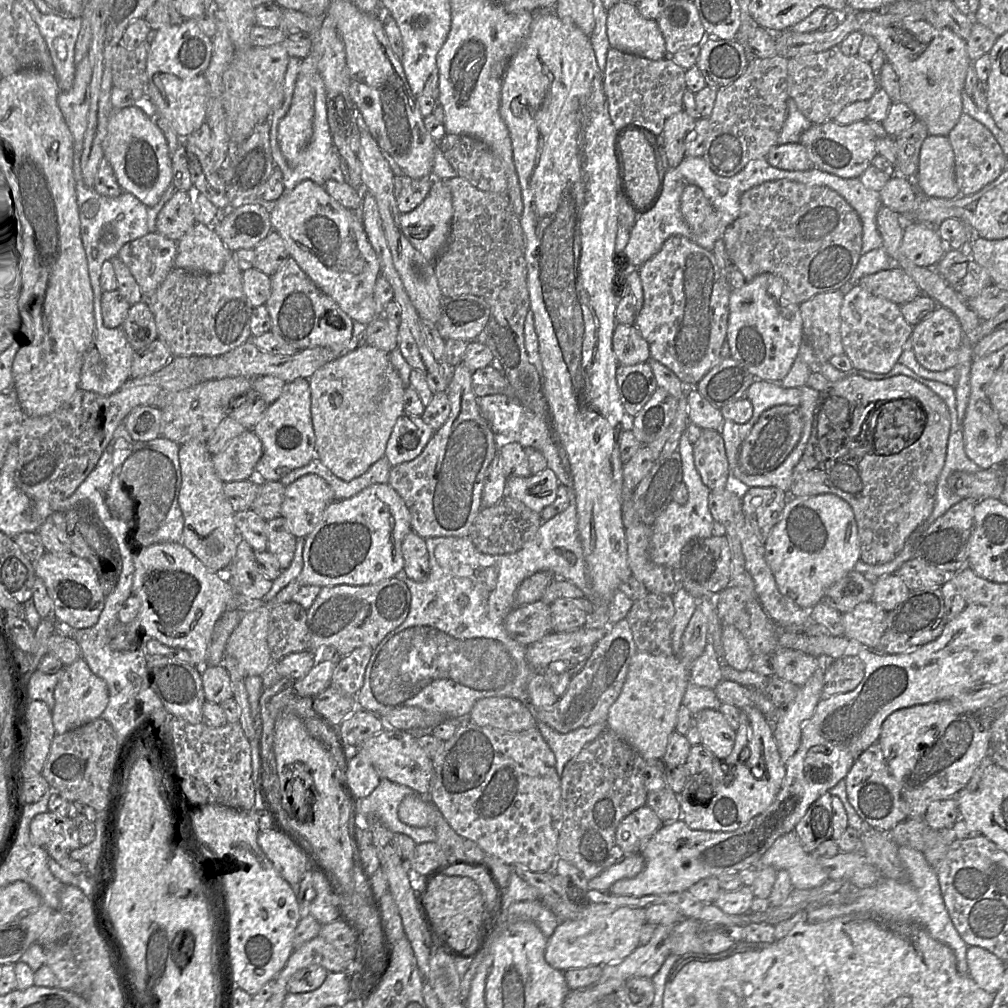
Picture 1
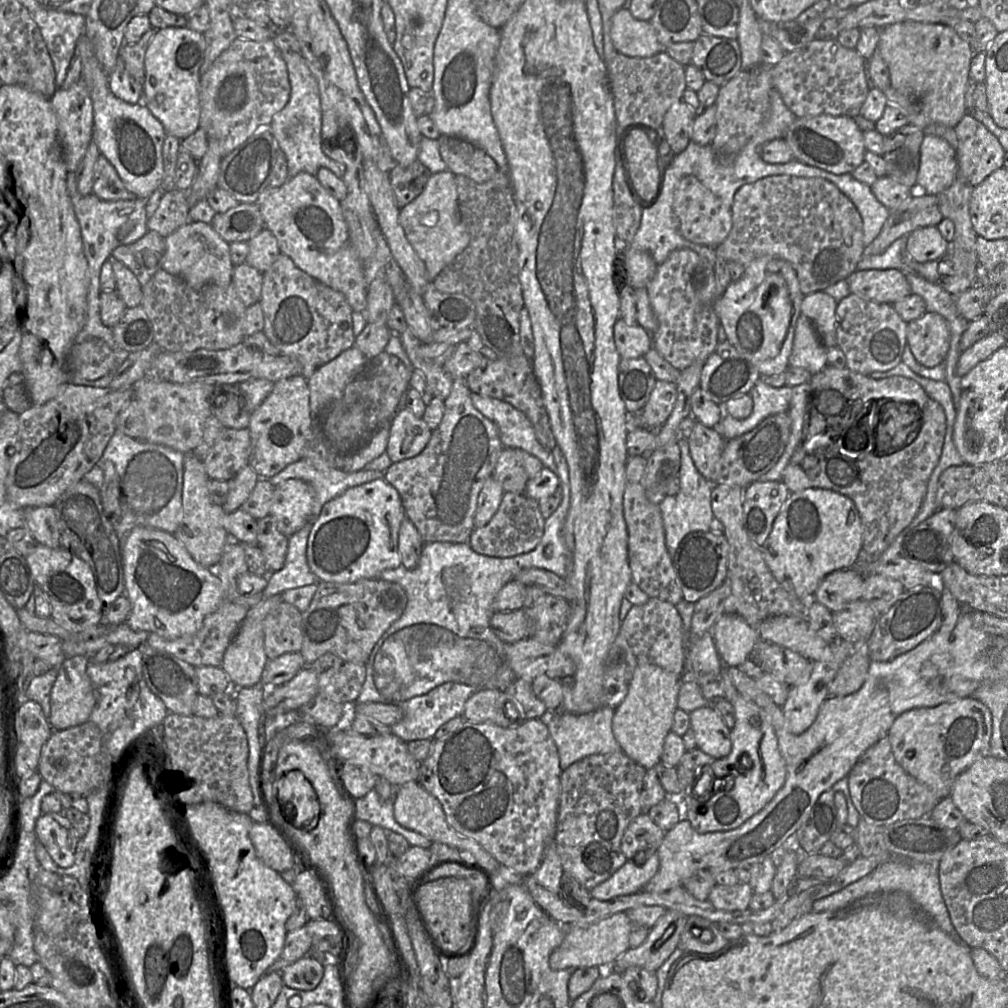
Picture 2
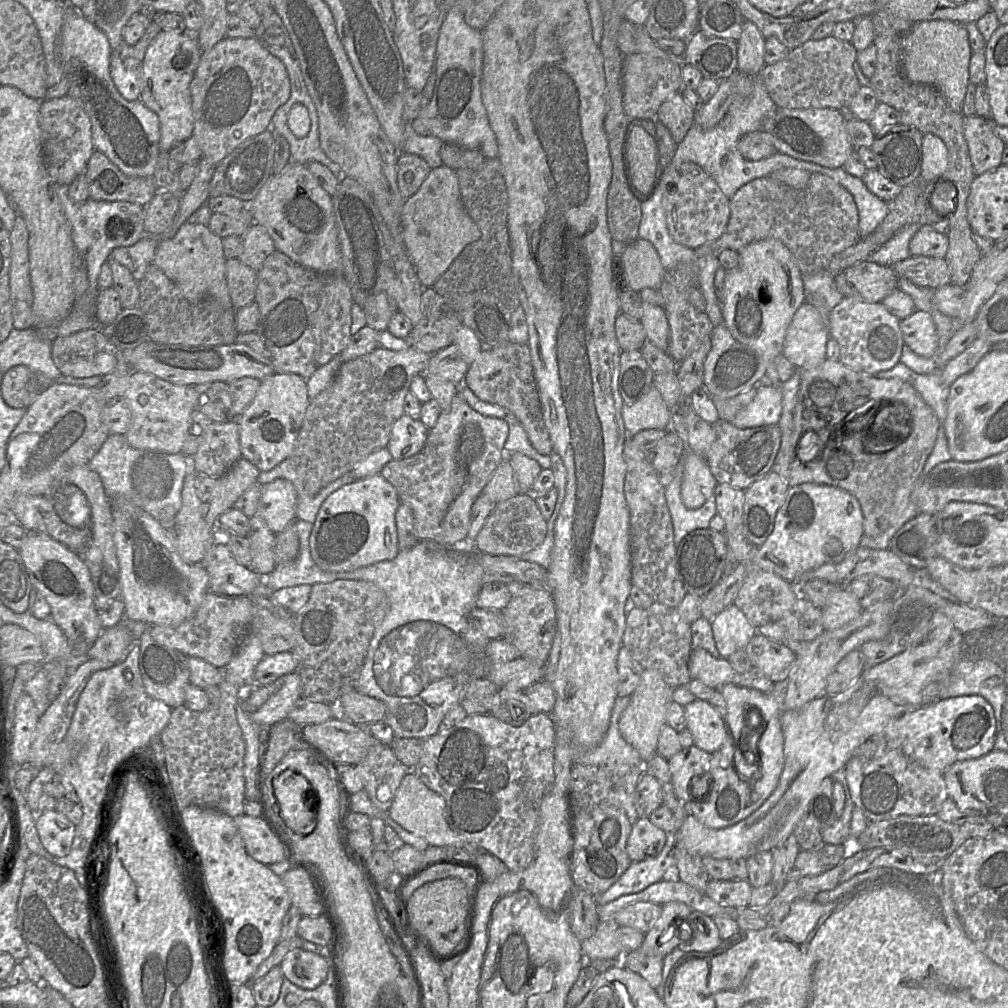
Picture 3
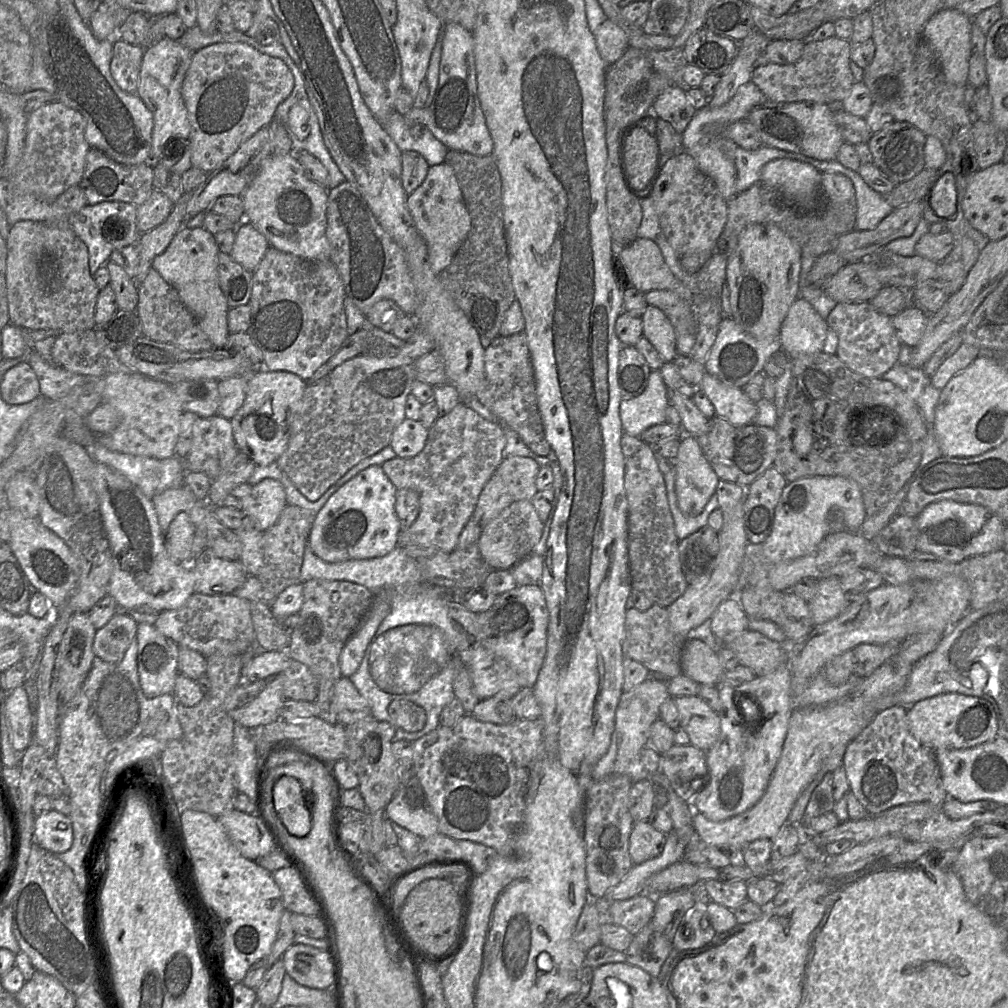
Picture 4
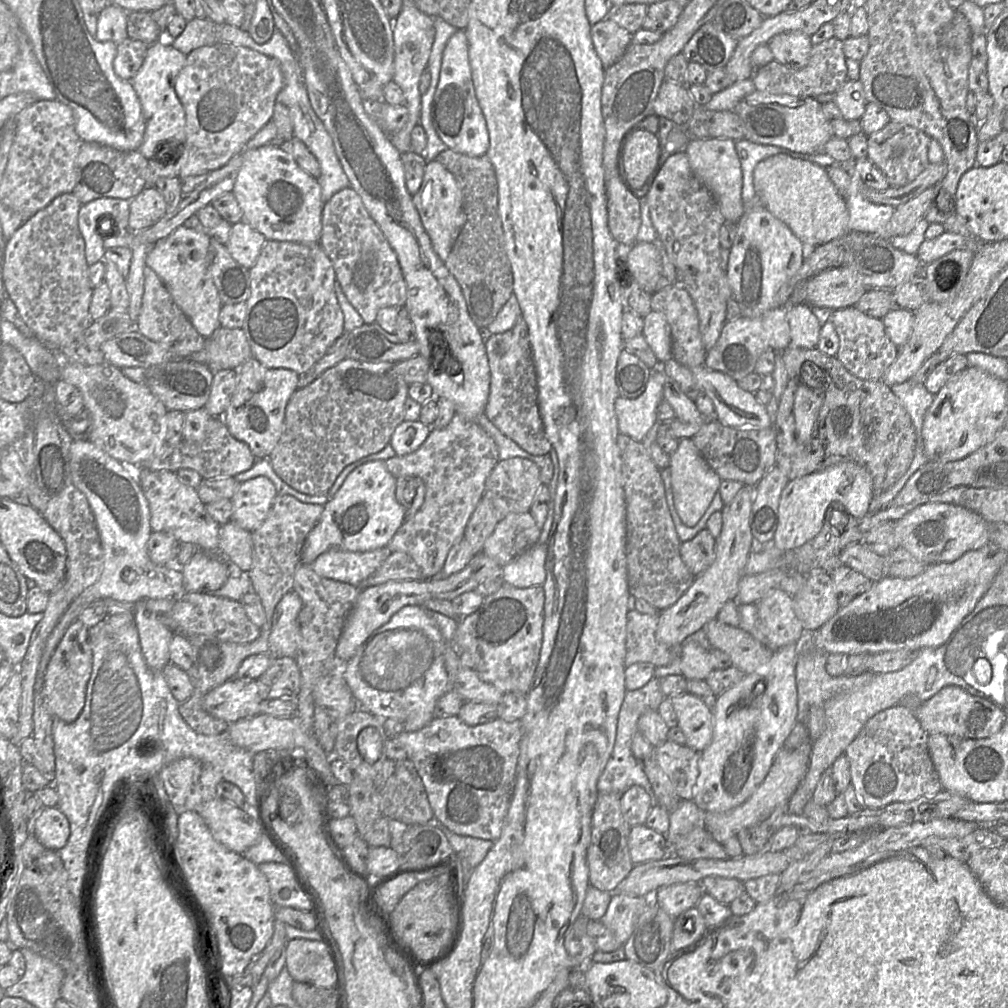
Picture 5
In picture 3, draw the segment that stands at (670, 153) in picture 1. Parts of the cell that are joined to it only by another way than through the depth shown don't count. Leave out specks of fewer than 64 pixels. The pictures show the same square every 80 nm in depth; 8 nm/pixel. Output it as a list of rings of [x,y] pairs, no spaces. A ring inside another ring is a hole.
[[[680,91],[660,105],[656,117],[670,131],[673,140],[679,144],[694,124],[695,113]]]

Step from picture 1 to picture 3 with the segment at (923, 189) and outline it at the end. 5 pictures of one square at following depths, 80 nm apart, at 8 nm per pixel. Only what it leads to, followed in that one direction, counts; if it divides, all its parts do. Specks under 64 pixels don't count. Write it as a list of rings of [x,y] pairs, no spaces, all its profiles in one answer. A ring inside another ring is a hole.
[[[924,134],[920,180],[929,183],[942,175],[948,167],[948,150],[945,143],[933,134]]]

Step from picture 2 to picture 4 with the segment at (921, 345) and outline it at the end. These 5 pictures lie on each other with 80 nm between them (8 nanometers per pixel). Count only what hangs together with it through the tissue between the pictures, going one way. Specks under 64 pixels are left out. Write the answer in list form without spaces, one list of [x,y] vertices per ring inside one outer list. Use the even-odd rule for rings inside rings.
[[[909,306],[891,319],[899,341],[915,347],[925,331],[928,315],[915,306]]]

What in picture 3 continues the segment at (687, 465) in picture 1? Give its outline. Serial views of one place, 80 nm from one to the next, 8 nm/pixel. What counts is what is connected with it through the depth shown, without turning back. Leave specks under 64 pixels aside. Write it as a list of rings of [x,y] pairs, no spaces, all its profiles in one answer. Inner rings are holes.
[[[682,460],[675,466],[675,476],[665,488],[665,498],[673,523],[674,542],[676,545],[690,532],[706,529],[717,513],[714,494],[707,498],[698,509],[688,509],[681,499],[681,483],[683,476]]]

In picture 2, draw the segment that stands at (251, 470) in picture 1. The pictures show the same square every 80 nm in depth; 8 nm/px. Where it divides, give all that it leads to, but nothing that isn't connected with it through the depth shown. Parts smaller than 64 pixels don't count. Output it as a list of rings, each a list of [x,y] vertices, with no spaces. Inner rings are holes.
[[[224,427],[216,442],[202,459],[209,479],[228,481],[249,464],[252,451],[248,428]]]

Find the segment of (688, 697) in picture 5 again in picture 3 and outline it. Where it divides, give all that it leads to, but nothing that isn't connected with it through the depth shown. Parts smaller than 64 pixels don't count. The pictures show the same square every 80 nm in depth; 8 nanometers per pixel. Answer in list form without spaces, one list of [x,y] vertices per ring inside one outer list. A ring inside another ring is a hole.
[[[698,698],[684,706],[684,712],[694,745],[711,755],[718,751],[727,738],[725,719],[708,701]]]

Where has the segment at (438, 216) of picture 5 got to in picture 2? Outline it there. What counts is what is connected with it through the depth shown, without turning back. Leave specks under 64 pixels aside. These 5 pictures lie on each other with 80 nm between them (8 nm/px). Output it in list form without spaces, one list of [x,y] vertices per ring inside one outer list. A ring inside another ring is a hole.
[[[450,170],[431,174],[421,194],[399,209],[398,219],[407,240],[424,262],[429,280],[434,280],[470,241],[460,218],[455,174]]]

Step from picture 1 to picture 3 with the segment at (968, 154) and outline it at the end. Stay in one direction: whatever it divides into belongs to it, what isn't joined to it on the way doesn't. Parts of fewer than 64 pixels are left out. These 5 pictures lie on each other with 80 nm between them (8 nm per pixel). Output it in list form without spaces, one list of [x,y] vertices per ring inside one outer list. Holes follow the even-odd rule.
[[[964,117],[963,134],[976,176],[1002,164],[1005,143],[995,134],[987,120],[979,117]]]

